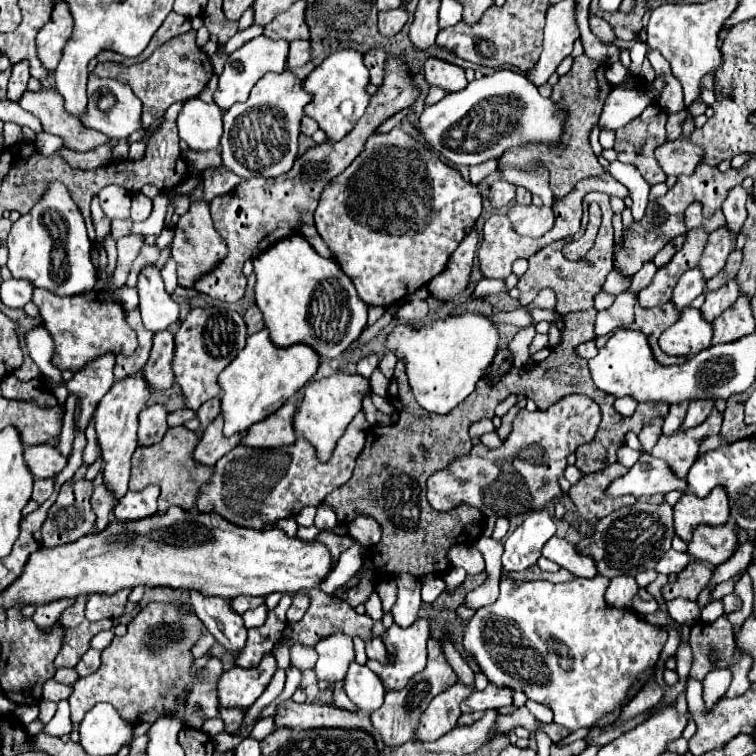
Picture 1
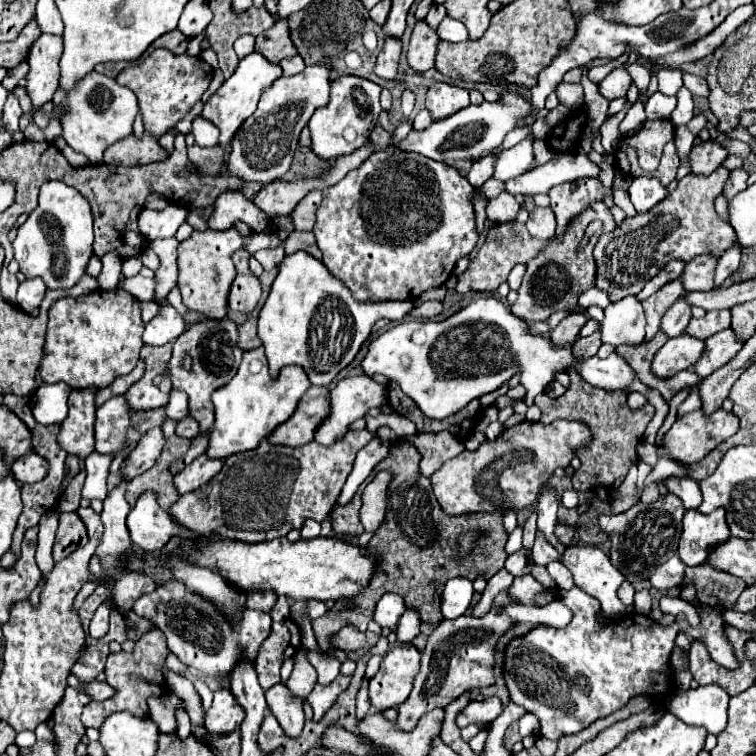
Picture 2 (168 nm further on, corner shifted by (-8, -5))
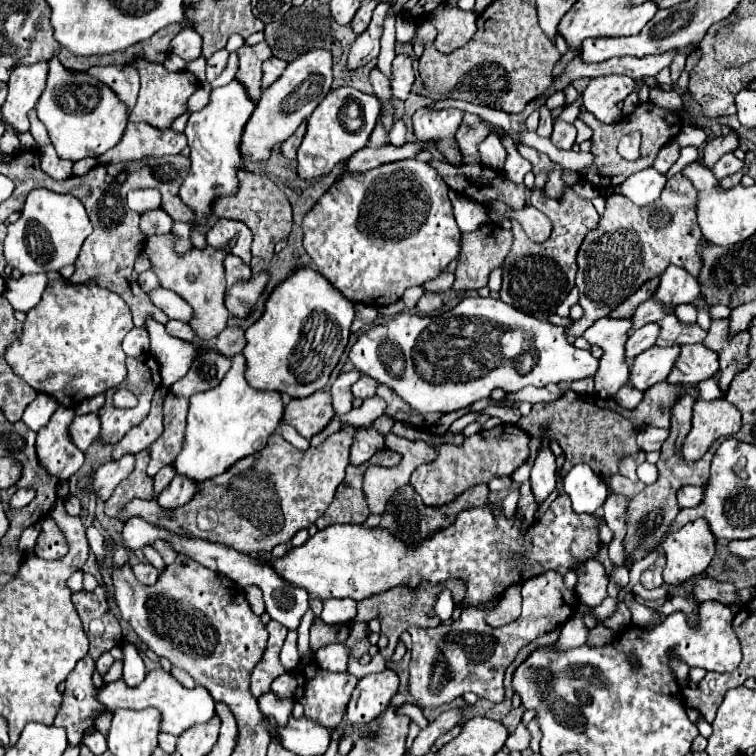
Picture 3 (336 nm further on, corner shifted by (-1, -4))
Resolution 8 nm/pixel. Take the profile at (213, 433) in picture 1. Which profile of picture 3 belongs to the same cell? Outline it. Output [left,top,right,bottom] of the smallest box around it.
[156,474,198,508]

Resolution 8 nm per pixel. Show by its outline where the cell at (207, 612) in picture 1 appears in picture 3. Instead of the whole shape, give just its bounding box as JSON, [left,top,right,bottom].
[142,546,166,572]

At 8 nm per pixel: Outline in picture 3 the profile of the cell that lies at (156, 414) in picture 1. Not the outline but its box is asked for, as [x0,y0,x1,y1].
[92,454,136,500]

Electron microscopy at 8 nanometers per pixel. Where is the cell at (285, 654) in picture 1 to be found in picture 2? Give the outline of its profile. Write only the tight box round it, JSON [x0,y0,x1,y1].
[265,683,305,737]

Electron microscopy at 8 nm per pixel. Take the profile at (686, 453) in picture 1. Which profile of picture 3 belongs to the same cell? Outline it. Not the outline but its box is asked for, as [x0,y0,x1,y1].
[682,398,740,462]

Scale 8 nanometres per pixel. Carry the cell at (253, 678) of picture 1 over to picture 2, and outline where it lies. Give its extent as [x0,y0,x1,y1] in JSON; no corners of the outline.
[205,689,245,735]

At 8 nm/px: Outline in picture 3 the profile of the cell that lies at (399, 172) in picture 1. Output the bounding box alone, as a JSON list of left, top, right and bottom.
[304,160,462,306]

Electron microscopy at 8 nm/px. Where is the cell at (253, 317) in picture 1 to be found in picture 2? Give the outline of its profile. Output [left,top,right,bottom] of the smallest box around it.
[239,317,261,351]

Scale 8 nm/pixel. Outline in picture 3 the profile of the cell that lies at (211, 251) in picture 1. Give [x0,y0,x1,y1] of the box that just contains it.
[144,234,228,342]

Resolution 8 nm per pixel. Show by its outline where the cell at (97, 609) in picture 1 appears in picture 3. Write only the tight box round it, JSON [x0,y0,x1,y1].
[132,564,158,586]

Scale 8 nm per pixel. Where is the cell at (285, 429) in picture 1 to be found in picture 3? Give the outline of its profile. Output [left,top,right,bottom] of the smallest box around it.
[282,390,334,438]

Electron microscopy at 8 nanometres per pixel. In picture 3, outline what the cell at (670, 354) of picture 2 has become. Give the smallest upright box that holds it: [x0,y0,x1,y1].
[628,346,680,392]

